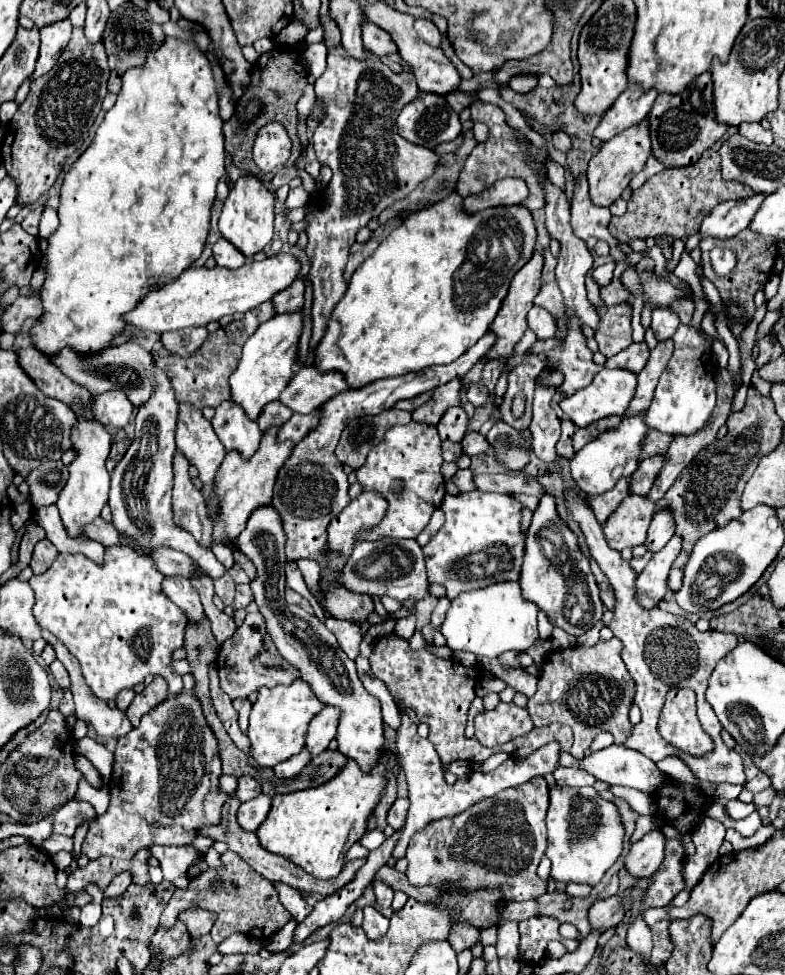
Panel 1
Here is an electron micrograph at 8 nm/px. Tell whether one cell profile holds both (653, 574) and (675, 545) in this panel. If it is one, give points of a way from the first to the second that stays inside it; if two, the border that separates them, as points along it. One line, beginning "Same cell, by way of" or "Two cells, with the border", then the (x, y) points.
Same cell, by way of (667, 560)

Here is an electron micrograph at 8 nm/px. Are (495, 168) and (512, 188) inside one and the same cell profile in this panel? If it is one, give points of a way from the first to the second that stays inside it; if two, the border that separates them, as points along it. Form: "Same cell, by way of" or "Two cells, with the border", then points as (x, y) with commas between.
Two cells, with the border (463, 198), (482, 193), (483, 190), (491, 187), (498, 179), (517, 177), (525, 181), (529, 189), (529, 197), (526, 197), (526, 200), (520, 204)

